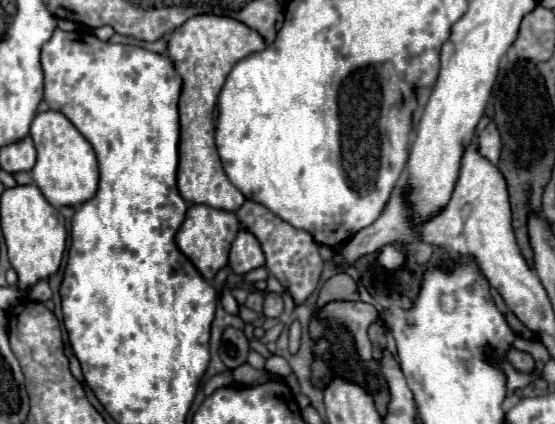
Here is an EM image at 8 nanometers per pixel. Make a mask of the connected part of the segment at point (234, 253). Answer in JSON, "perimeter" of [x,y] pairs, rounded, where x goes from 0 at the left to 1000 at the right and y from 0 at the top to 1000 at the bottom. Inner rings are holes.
{"perimeter":[[[432,542],[418,571],[411,623],[422,646],[443,646],[458,632],[476,627],[476,594],[468,585],[468,571],[450,547]]]}

